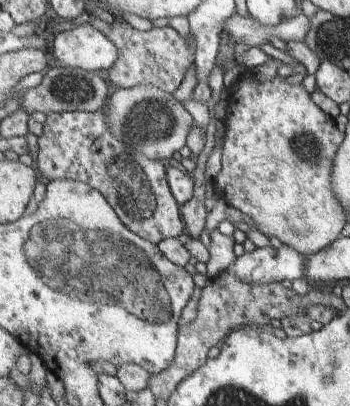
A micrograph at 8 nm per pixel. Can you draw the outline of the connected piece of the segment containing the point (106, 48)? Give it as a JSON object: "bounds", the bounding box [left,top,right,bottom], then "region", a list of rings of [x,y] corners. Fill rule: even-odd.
{"bounds":[51,18,120,72],"region":[[[85,18],[79,22],[79,27],[61,32],[55,38],[52,38],[51,53],[54,57],[63,61],[65,67],[98,72],[104,72],[115,67],[120,58],[120,48],[117,47],[117,44],[105,32],[99,31]]]}

